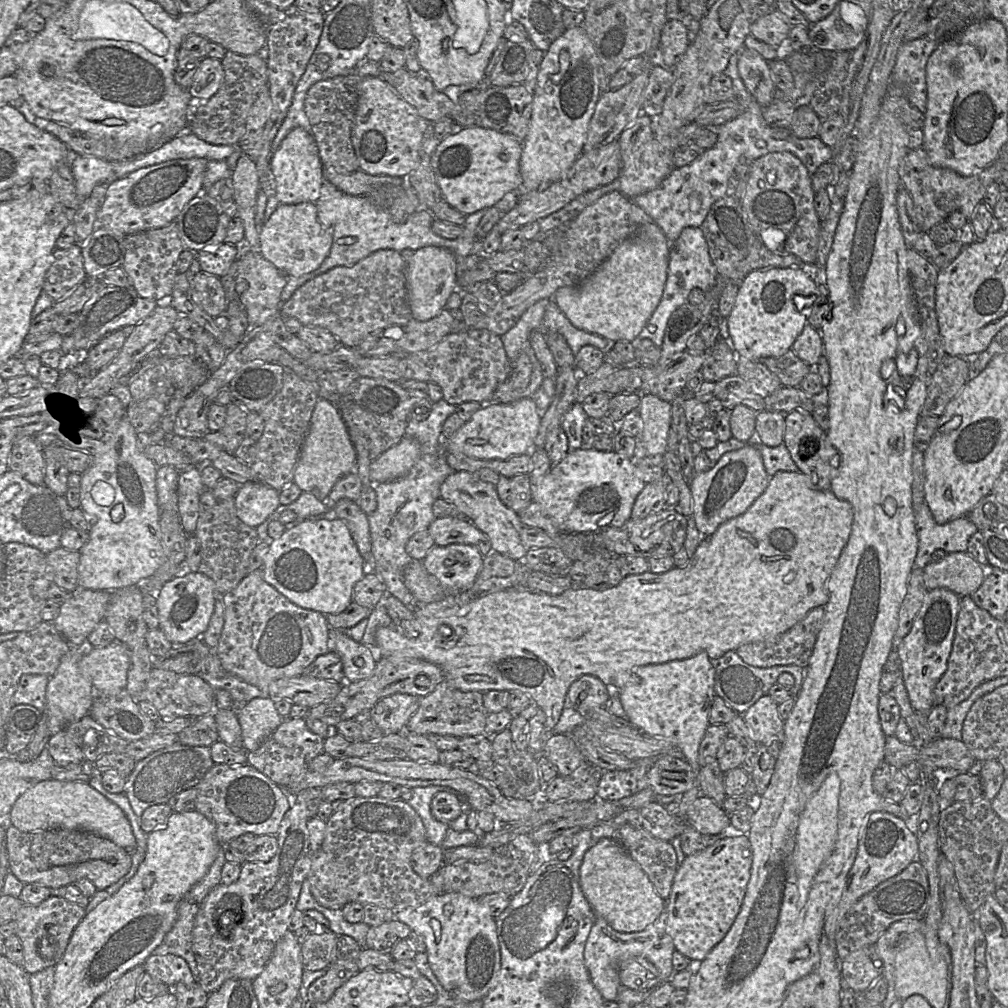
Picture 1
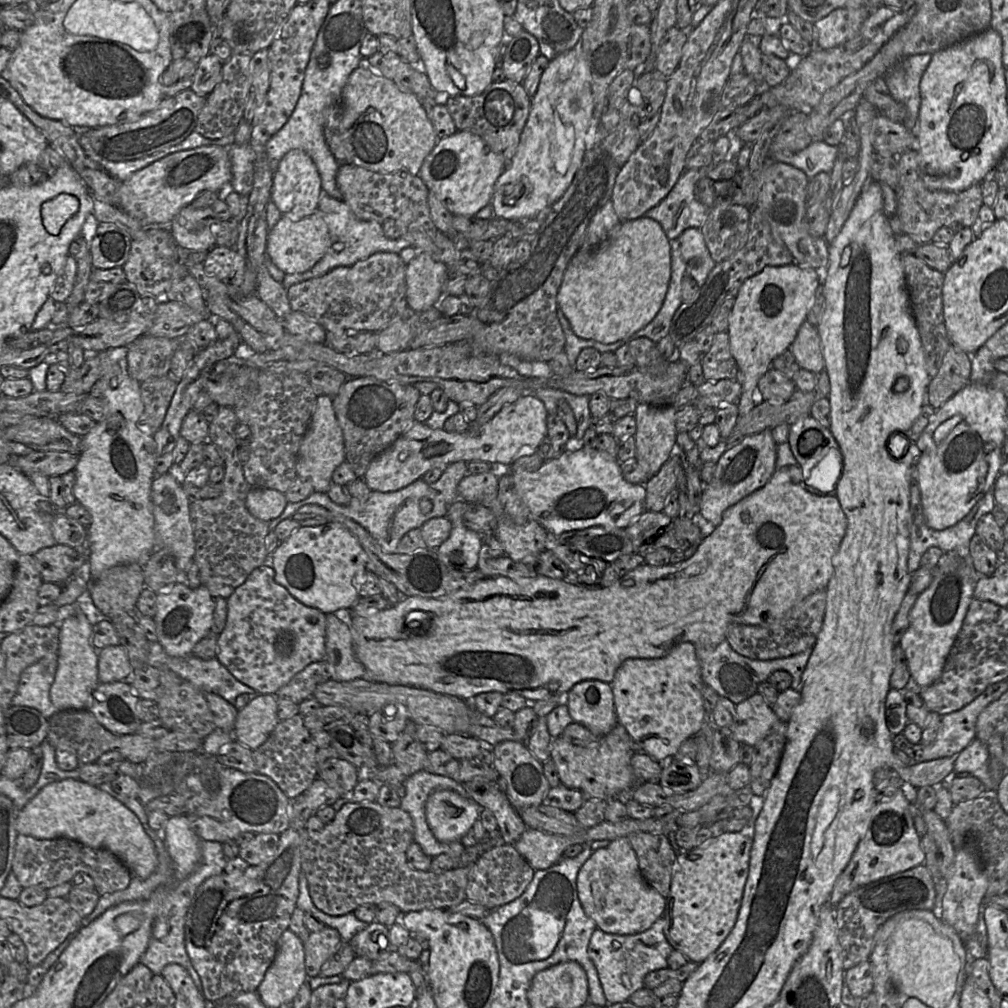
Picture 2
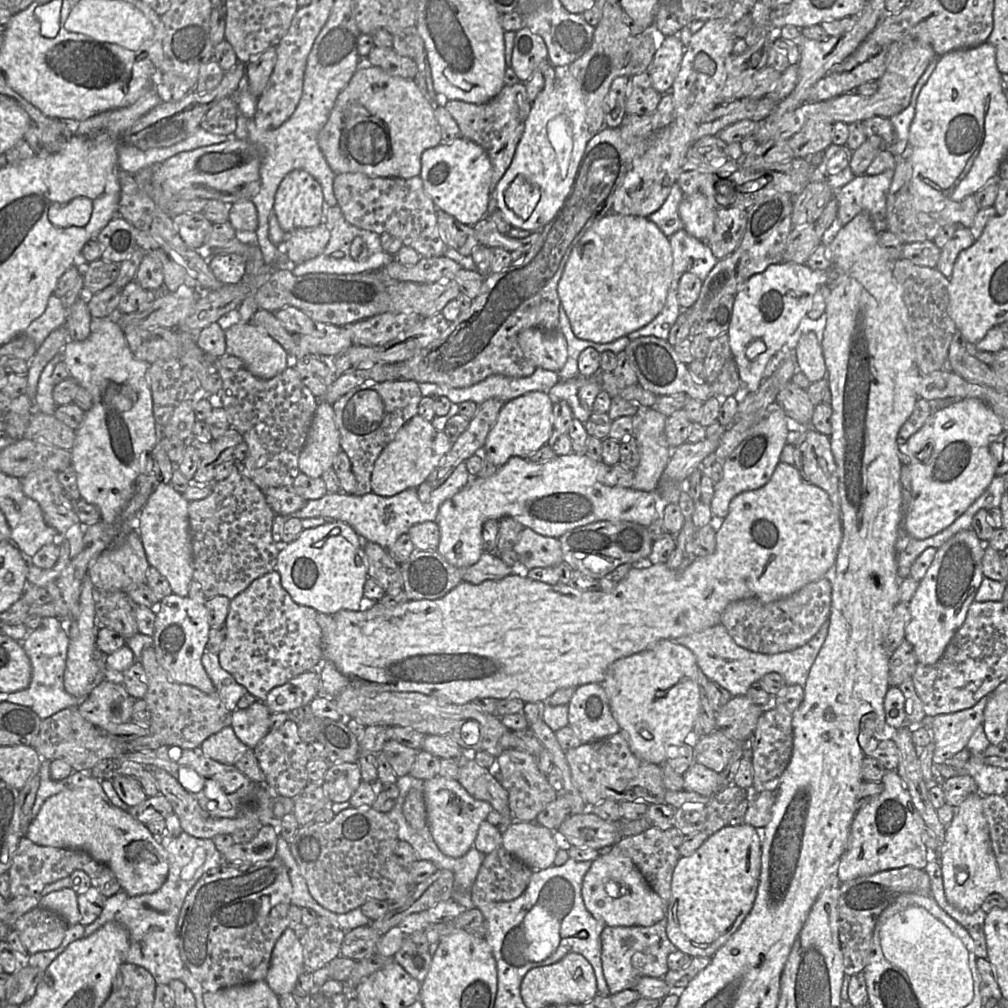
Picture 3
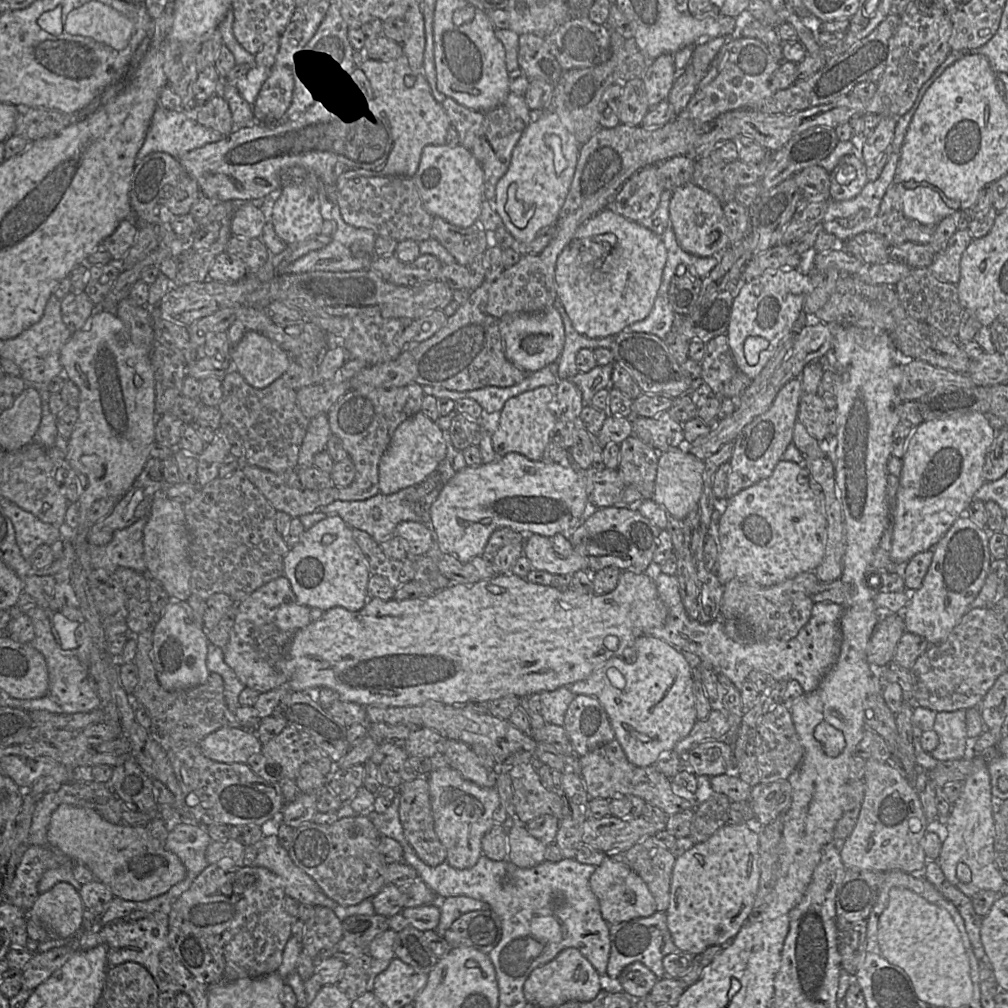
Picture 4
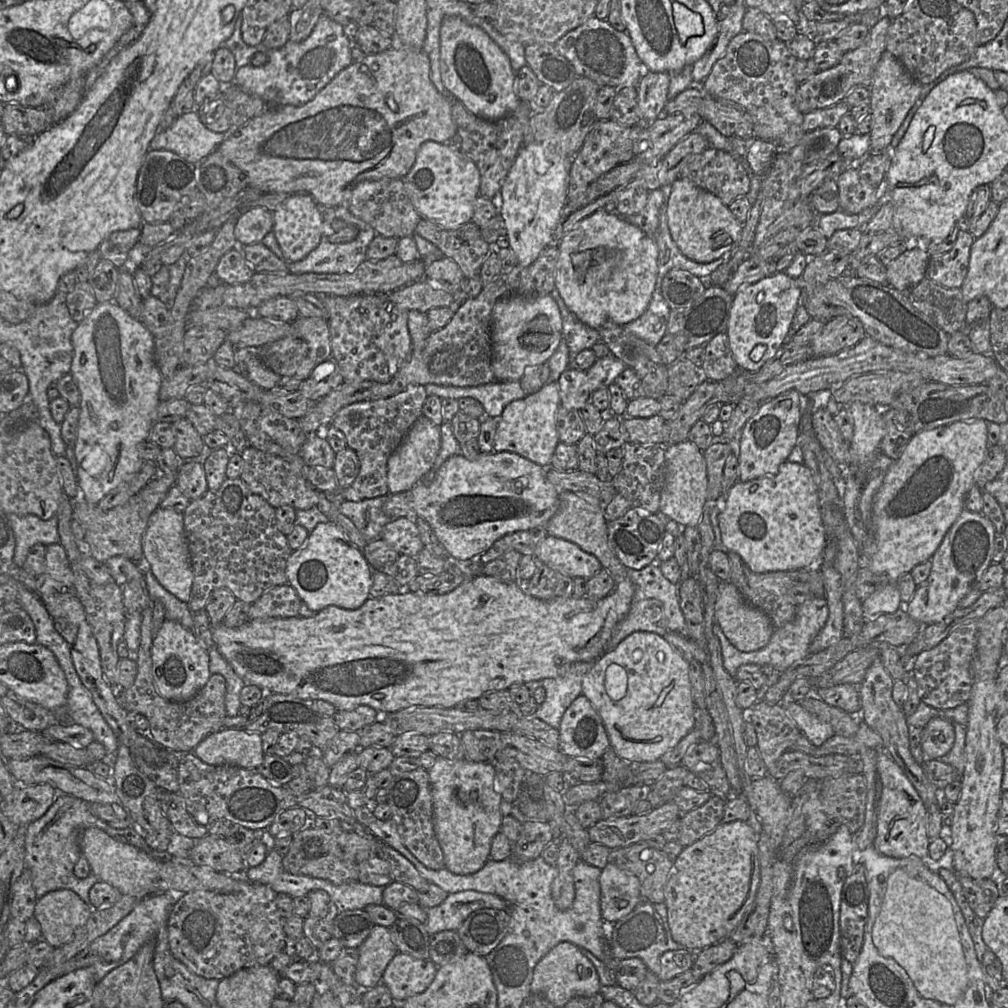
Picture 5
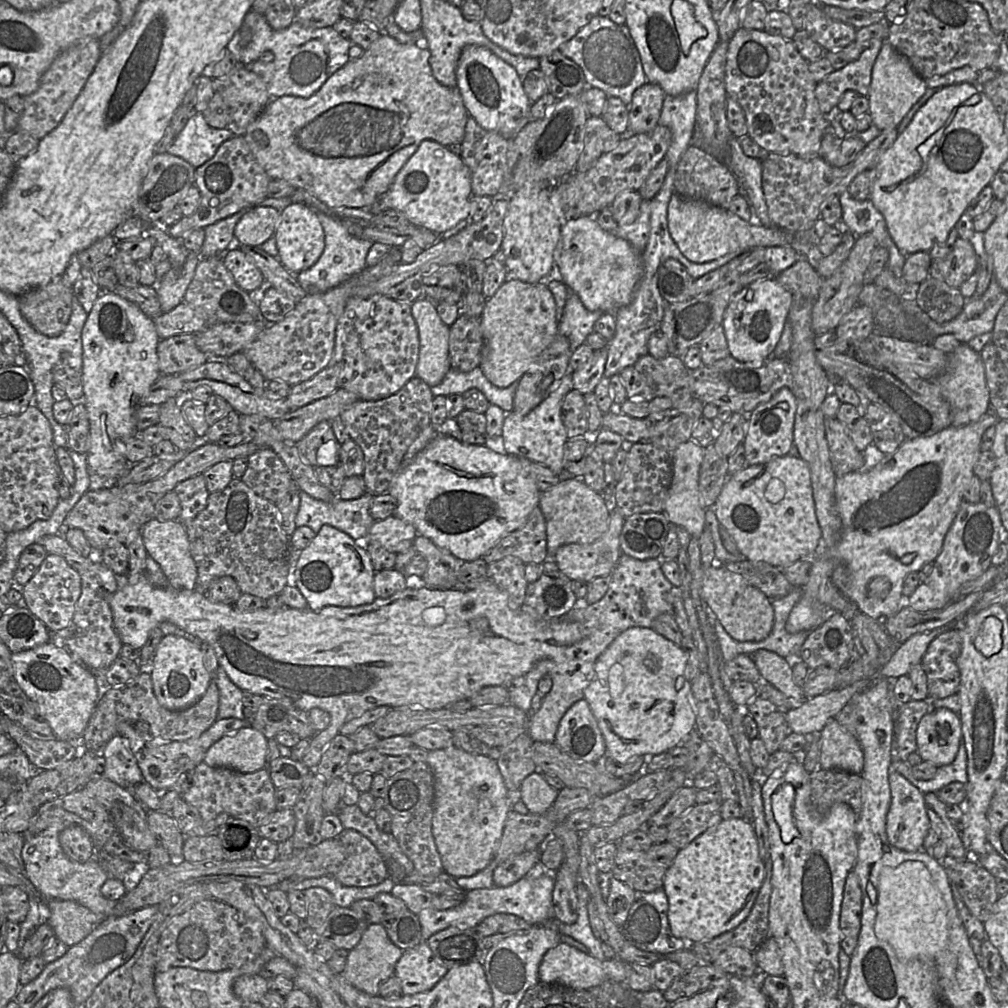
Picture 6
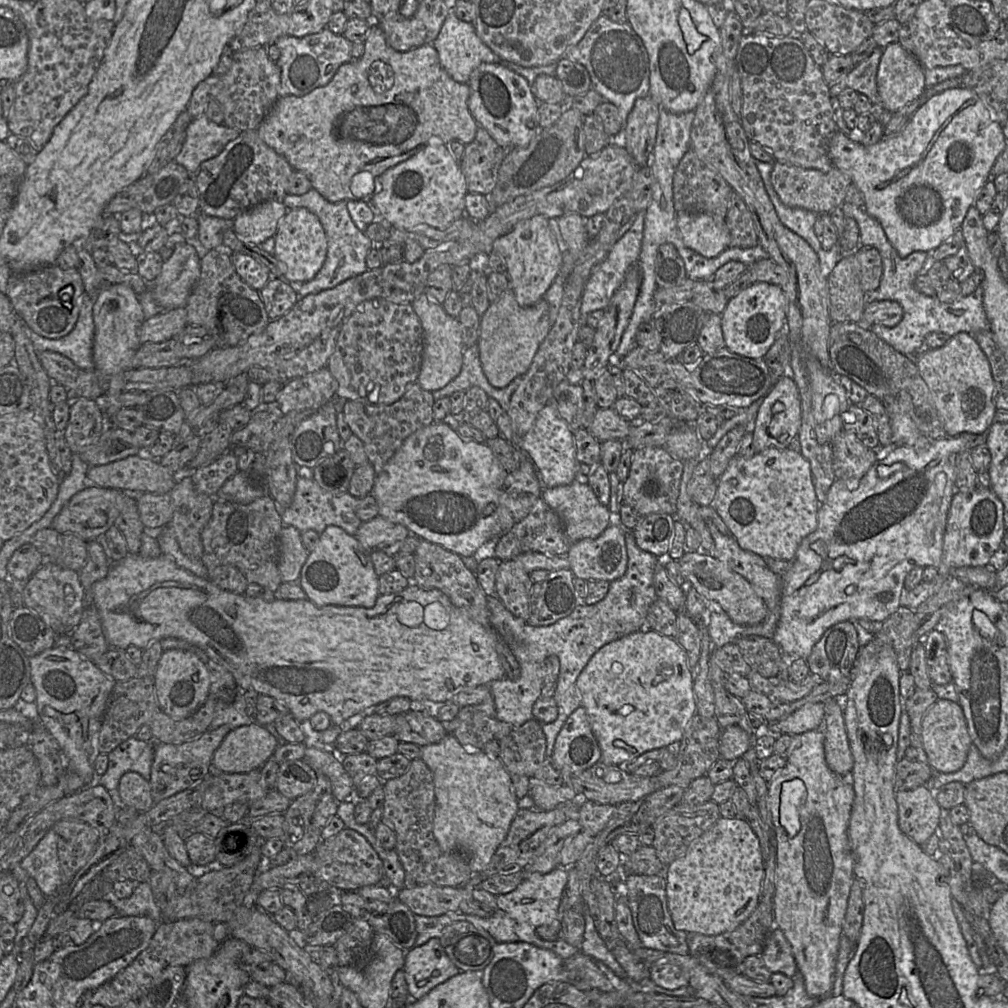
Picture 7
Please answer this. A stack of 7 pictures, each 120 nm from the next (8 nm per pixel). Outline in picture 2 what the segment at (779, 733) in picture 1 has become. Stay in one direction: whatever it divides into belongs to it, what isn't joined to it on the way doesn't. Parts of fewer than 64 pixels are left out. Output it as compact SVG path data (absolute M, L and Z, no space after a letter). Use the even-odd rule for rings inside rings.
M759 693L737 704L736 712L736 721L729 729L741 745L751 747L768 736L780 720L772 706Z

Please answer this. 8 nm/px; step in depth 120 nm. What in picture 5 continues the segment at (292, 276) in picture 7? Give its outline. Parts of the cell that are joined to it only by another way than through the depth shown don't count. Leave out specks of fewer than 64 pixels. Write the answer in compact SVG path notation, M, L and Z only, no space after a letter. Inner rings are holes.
M308 193L291 194L273 211L273 232L286 262L304 259L319 245L323 236L323 222L318 203Z

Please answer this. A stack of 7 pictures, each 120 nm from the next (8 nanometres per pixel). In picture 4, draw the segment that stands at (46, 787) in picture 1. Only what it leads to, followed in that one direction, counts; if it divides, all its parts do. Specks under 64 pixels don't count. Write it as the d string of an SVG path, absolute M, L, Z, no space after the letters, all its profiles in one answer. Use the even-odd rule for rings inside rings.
M60 805L51 816L47 839L50 849L57 849L76 864L86 866L114 897L126 901L160 896L186 877L180 859L154 839L146 827L112 824L90 808Z

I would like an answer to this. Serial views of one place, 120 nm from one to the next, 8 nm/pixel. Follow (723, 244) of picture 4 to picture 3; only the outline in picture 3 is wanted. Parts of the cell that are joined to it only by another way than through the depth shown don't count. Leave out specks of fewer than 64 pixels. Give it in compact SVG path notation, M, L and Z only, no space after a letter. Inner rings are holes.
M702 194L685 196L678 207L683 229L707 244L714 231L716 209Z

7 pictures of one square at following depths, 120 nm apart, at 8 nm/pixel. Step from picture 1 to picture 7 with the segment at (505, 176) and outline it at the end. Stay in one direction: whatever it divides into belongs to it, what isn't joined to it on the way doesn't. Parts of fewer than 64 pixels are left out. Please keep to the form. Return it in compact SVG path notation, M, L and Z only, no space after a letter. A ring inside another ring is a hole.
M431 141L407 160L386 170L378 179L370 203L376 207L390 228L413 229L429 226L439 230L448 228L465 215L466 180L447 145Z

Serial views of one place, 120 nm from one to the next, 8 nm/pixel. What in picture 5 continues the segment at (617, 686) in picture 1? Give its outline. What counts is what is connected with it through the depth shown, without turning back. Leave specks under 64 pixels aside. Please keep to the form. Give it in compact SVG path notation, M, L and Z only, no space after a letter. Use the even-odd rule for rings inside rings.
M787 460L780 464L776 474L766 474L763 477L747 482L738 481L724 496L725 510L718 516L723 544L729 551L737 552L753 572L764 574L778 571L809 569L806 567L823 553L826 547L826 529L822 520L818 491L811 470L804 463L794 463ZM560 492L558 510L545 525L544 529L546 535L570 541L579 546L583 551L594 555L601 563L603 569L607 570L615 580L613 591L606 597L598 600L571 596L545 601L528 595L525 592L525 587L521 584L508 584L492 576L478 575L473 579L468 579L453 591L443 595L414 592L390 594L379 598L370 597L362 607L355 610L328 606L310 618L297 616L255 619L249 620L236 628L229 628L220 623L212 627L213 641L219 652L246 684L256 685L267 693L290 694L302 699L326 700L332 703L337 710L353 710L360 705L367 705L378 711L380 715L396 712L407 707L454 708L461 701L468 699L477 700L489 691L507 690L513 684L525 684L530 681L557 677L564 674L571 663L576 661L594 662L607 650L607 644L614 628L629 612L634 594L634 585L628 576L628 568L620 562L609 544L607 521L604 516L603 507L591 505L572 492Z

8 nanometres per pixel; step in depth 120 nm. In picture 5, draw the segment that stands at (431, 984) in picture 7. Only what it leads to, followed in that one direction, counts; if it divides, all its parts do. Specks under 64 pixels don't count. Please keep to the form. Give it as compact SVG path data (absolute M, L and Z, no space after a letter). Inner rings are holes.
M398 952L387 965L381 982L391 992L395 1003L424 992L432 983L438 966L431 959L418 959Z

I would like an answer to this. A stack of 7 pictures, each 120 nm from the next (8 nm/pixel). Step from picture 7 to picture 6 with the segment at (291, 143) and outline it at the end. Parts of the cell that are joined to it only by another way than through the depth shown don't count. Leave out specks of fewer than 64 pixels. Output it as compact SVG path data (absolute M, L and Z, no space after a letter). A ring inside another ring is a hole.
M381 33L358 59L350 59L337 70L312 96L281 96L272 98L258 117L250 123L243 135L255 159L272 180L285 180L295 189L304 189L330 208L370 208L391 187L396 175L416 152L424 140L433 140L443 146L462 142L469 114L457 88L449 88L439 83L430 66L430 51L423 43L402 44L387 33Z

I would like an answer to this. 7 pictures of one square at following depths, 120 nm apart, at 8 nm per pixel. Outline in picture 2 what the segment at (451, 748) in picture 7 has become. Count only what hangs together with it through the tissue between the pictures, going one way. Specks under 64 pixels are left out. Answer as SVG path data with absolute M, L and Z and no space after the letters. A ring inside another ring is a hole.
M454 791L432 793L426 801L426 820L435 838L444 843L460 841L479 819L482 808Z

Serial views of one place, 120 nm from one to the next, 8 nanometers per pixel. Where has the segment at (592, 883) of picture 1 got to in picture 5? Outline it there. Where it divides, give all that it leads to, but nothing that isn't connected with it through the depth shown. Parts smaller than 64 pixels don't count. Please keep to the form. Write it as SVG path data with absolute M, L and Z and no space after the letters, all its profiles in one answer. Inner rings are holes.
M611 862L601 870L599 883L601 916L605 922L616 923L643 899L638 878Z

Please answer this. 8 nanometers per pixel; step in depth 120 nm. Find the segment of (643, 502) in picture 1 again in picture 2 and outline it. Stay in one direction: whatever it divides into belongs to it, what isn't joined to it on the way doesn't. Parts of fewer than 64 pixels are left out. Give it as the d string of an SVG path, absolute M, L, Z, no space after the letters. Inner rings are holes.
M671 456L659 472L646 482L646 511L663 512L668 496L677 489L680 466L680 456Z

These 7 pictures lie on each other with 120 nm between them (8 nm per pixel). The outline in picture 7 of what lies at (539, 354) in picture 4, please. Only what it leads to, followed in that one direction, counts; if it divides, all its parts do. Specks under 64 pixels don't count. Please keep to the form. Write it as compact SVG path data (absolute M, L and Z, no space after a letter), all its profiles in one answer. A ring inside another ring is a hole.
M509 287L490 304L481 316L477 345L483 372L488 382L502 389L518 376L524 375L548 335L552 324L549 318L549 305L542 298L531 306L521 306Z

